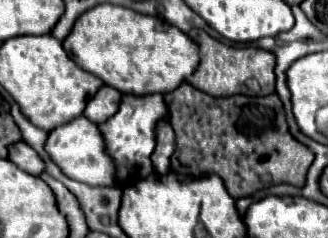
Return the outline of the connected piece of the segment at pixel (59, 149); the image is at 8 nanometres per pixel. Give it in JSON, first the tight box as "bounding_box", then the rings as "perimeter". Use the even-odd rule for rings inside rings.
{"bounding_box":[45,116,119,186],"perimeter":[[[79,116],[73,122],[51,130],[45,150],[51,154],[55,164],[59,164],[59,168],[77,182],[91,186],[119,186],[115,178],[115,164],[105,152],[105,138],[99,132],[99,126],[85,116]]]}

